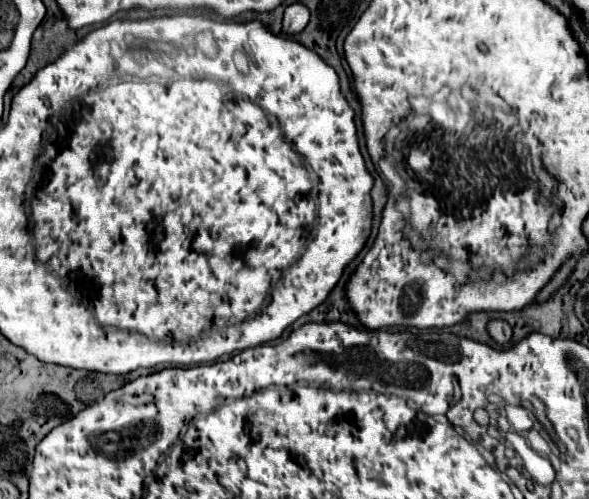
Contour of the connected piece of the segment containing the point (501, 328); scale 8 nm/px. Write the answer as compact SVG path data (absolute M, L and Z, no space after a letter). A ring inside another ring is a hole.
M493 319L493 321L489 323L489 335L491 335L499 345L505 345L505 343L511 341L513 331L511 331L509 323L505 323L505 321L495 321L495 319Z

